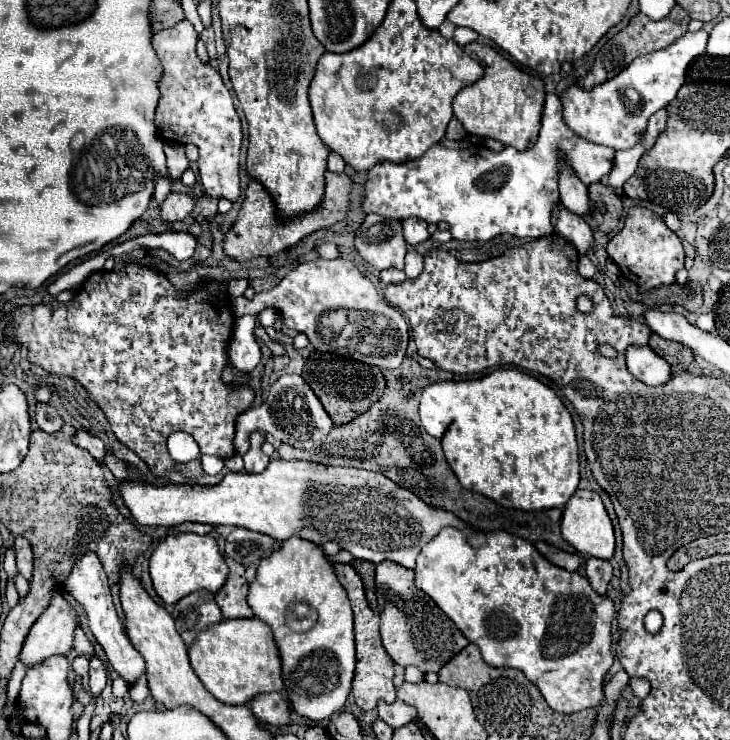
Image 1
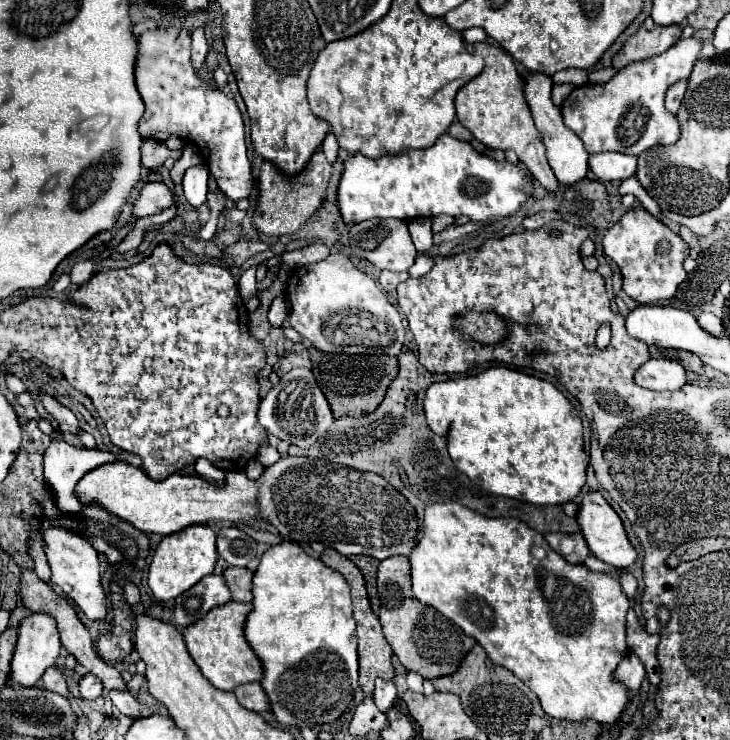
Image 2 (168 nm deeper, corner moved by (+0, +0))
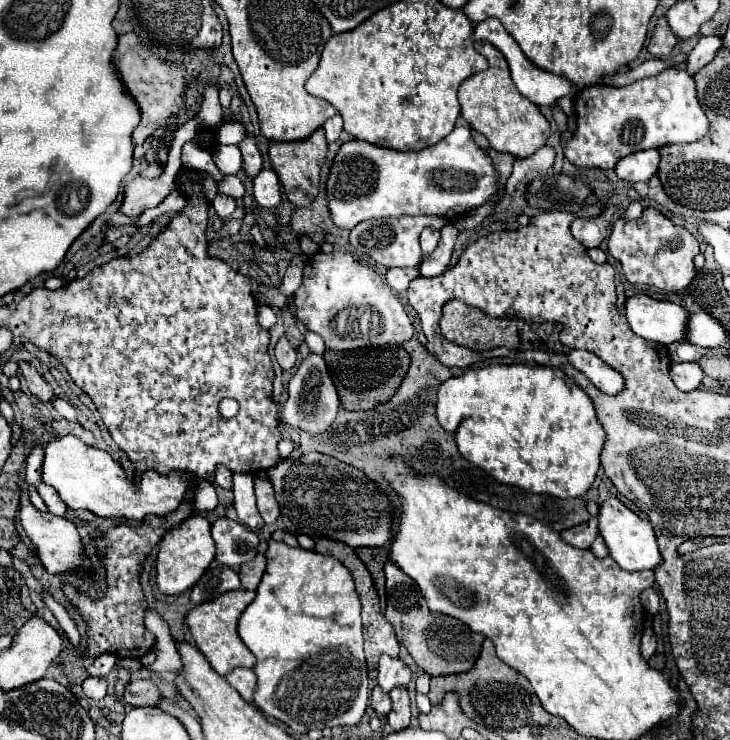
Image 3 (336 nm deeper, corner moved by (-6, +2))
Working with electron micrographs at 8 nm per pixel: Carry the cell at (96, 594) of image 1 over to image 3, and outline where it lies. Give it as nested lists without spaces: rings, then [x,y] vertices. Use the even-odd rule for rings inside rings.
[[[24,484],[22,492],[20,492],[20,522],[22,522],[22,528],[26,530],[26,534],[30,536],[32,544],[36,546],[36,552],[38,552],[42,566],[50,574],[74,574],[84,582],[88,582],[92,578],[94,568],[92,568],[90,558],[84,552],[84,546],[82,546],[80,536],[78,536],[76,526],[68,518],[58,518],[54,514],[40,514],[30,502],[28,484]]]

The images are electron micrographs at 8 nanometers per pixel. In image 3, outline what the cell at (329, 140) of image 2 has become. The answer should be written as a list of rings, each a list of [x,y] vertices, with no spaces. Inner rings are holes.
[[[338,114],[332,116],[332,118],[324,124],[324,132],[326,132],[326,138],[328,138],[330,144],[336,142],[336,140],[340,138],[340,132],[342,132],[342,118],[340,118]]]

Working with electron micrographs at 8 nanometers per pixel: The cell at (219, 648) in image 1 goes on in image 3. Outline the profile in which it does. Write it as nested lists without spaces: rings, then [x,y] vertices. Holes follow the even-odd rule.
[[[236,590],[236,592],[222,594],[220,598],[212,600],[212,602],[204,602],[204,604],[192,608],[186,616],[186,624],[188,624],[188,630],[190,630],[196,646],[200,648],[200,652],[208,658],[210,666],[220,676],[230,674],[234,668],[254,668],[254,664],[256,664],[254,654],[240,640],[238,630],[236,630],[236,622],[240,620],[242,612],[248,608],[248,604],[252,600],[254,600],[254,592]]]

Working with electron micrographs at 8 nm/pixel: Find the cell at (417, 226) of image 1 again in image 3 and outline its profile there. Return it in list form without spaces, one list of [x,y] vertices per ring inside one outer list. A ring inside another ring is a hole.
[[[424,228],[424,230],[422,230],[422,236],[420,236],[422,252],[424,252],[424,254],[434,252],[434,248],[438,246],[438,238],[440,238],[440,232],[438,232],[438,230],[434,230],[434,228]]]

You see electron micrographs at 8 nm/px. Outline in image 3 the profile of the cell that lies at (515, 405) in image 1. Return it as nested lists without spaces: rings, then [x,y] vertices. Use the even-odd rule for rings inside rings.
[[[491,364],[480,369],[468,369],[462,375],[458,377],[453,376],[446,380],[444,384],[440,384],[440,388],[438,388],[438,400],[436,400],[436,416],[438,416],[438,422],[440,422],[440,426],[444,430],[454,432],[458,428],[456,430],[456,444],[458,444],[460,454],[468,462],[472,462],[474,466],[482,468],[486,474],[494,476],[502,484],[518,486],[522,490],[530,490],[532,488],[534,494],[548,494],[548,496],[556,496],[556,498],[580,498],[580,496],[584,496],[590,490],[590,486],[592,486],[592,482],[596,478],[596,472],[600,468],[600,450],[602,450],[602,444],[604,444],[604,430],[602,430],[600,422],[596,420],[592,400],[584,394],[584,390],[580,390],[572,382],[572,378],[568,378],[558,368],[524,366],[524,364],[508,364],[508,366],[506,364]]]

